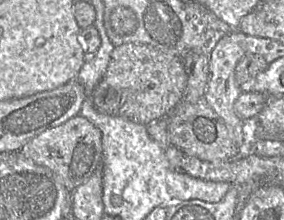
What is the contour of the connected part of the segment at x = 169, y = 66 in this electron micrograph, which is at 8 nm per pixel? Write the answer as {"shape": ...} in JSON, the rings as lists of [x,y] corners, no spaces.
{"shape":[[[141,43],[122,44],[112,51],[106,73],[93,90],[93,105],[103,114],[148,125],[166,117],[183,99],[187,78],[181,57]]]}

